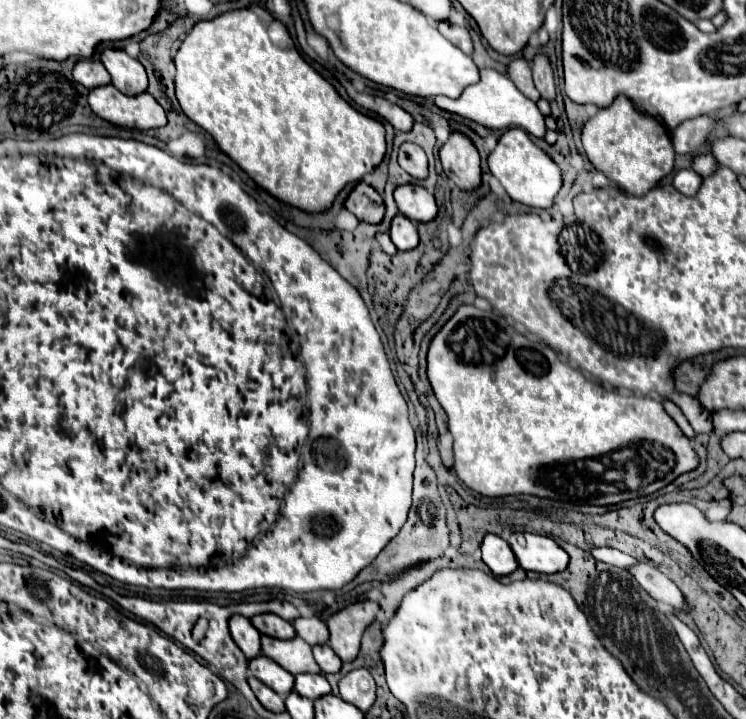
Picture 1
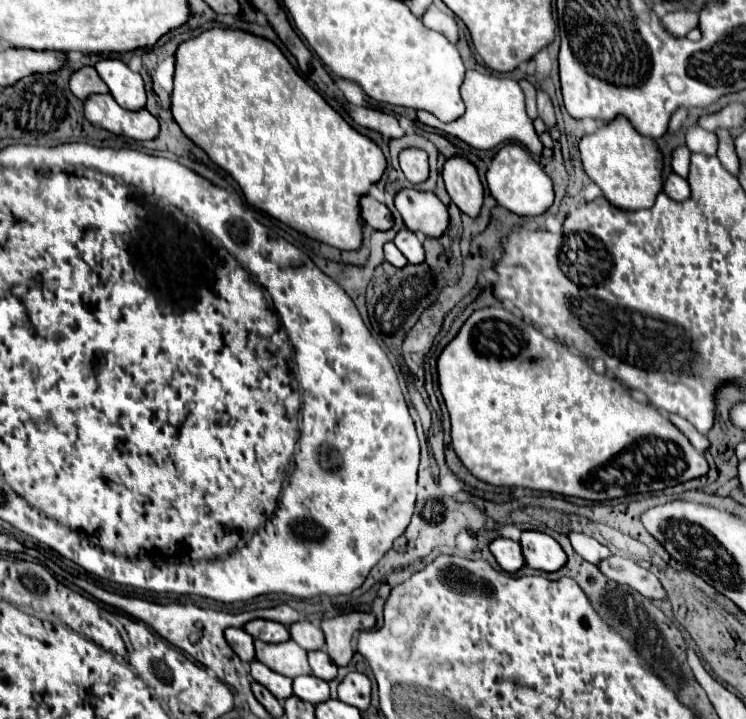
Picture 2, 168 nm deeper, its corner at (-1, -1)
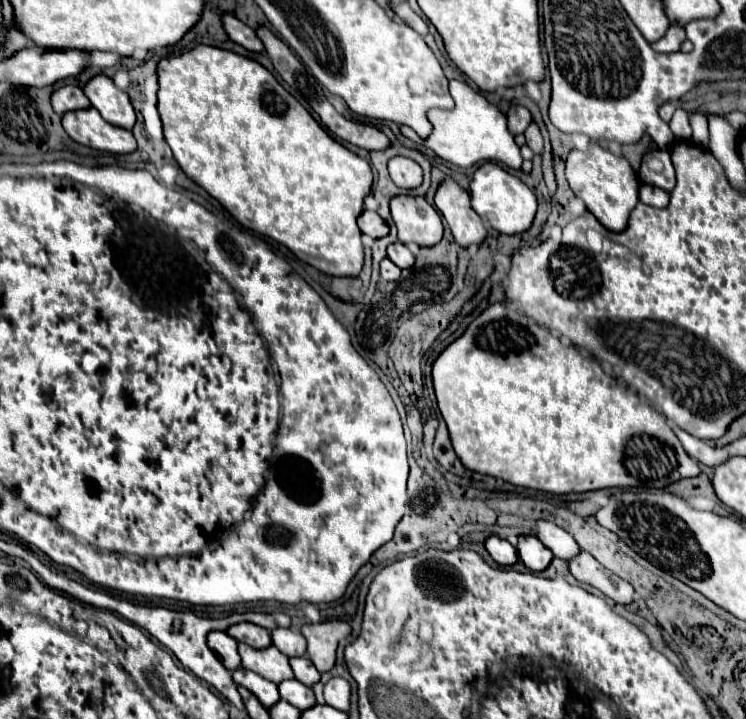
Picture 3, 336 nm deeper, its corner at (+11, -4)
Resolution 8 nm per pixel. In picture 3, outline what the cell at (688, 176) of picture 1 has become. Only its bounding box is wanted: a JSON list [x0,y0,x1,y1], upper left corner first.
[640,184,670,208]

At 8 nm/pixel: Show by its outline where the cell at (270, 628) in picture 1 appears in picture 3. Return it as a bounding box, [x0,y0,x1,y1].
[226,622,272,648]

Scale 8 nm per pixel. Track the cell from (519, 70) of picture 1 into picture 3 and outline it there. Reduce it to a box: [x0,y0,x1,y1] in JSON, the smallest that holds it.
[506,104,532,134]

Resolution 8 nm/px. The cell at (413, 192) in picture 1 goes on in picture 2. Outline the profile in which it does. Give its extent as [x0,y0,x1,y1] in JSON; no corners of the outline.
[396,189,450,237]

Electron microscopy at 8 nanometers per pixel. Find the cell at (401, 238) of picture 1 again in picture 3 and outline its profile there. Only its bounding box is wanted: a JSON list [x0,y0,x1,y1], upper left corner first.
[388,242,414,268]

